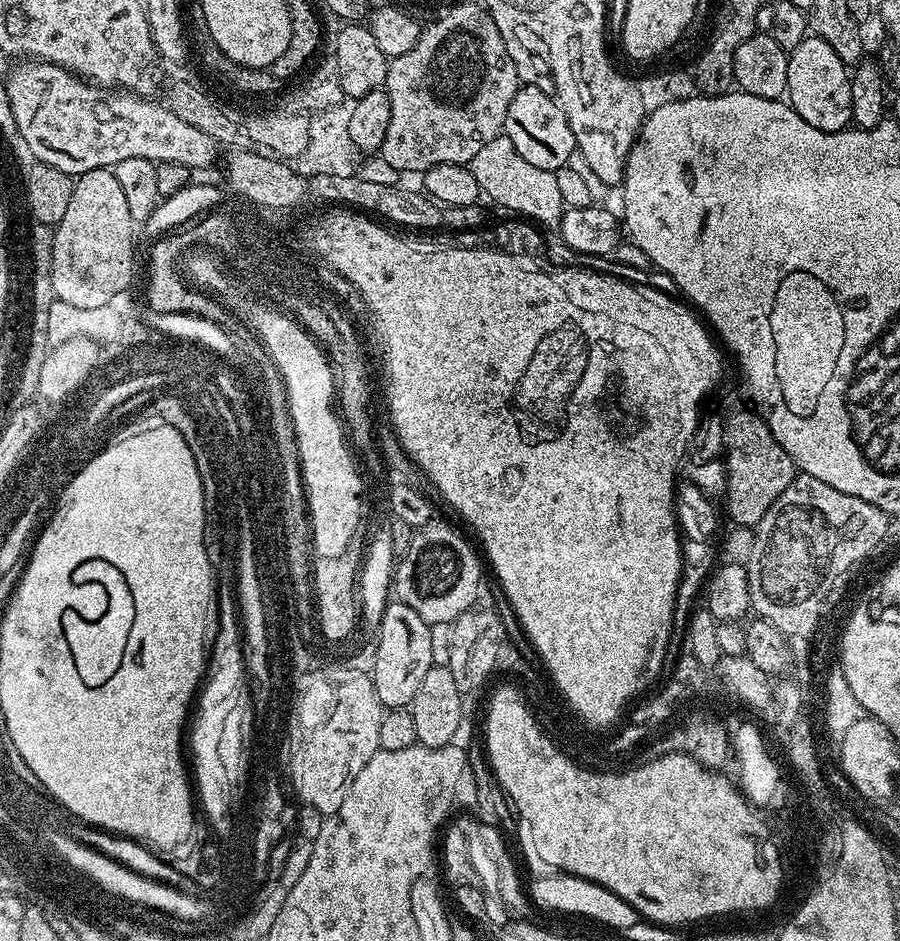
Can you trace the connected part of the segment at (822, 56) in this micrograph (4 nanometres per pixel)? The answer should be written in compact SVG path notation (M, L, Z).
M813 34L788 53L787 103L810 126L823 132L842 132L852 124L850 110L850 68L819 36Z

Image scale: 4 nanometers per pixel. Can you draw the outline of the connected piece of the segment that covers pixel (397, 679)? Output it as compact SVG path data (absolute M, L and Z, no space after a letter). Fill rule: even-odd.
M389 602L385 606L380 631L376 633L377 658L380 659L380 664L375 666L374 683L374 690L385 709L408 708L411 705L414 694L418 691L418 685L422 683L422 677L426 675L426 670L434 667L434 660L432 660L432 632L433 629L430 625L418 614L414 614L414 610L410 610L410 606L399 602Z

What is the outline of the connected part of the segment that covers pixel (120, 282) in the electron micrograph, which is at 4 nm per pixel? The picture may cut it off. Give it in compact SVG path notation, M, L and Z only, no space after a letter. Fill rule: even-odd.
M99 168L98 170L90 170L82 175L75 177L74 194L70 194L70 207L66 209L66 215L62 217L62 222L54 225L54 250L52 251L52 281L54 282L54 294L57 301L62 305L69 304L69 309L79 310L82 306L106 306L113 303L128 288L128 283L132 280L132 267L138 262L138 244L134 239L132 241L132 231L134 225L130 218L130 209L126 206L126 197L122 194L122 185L118 182L115 171L111 168Z

